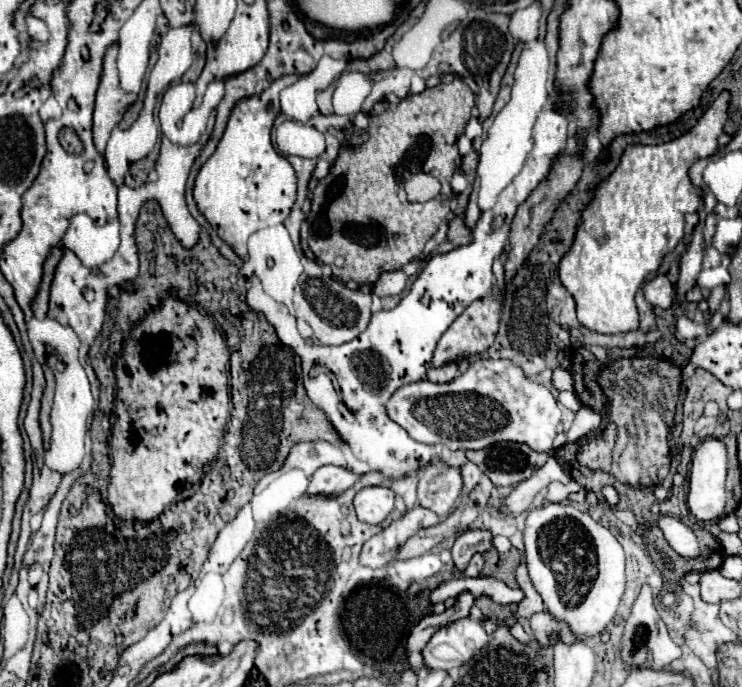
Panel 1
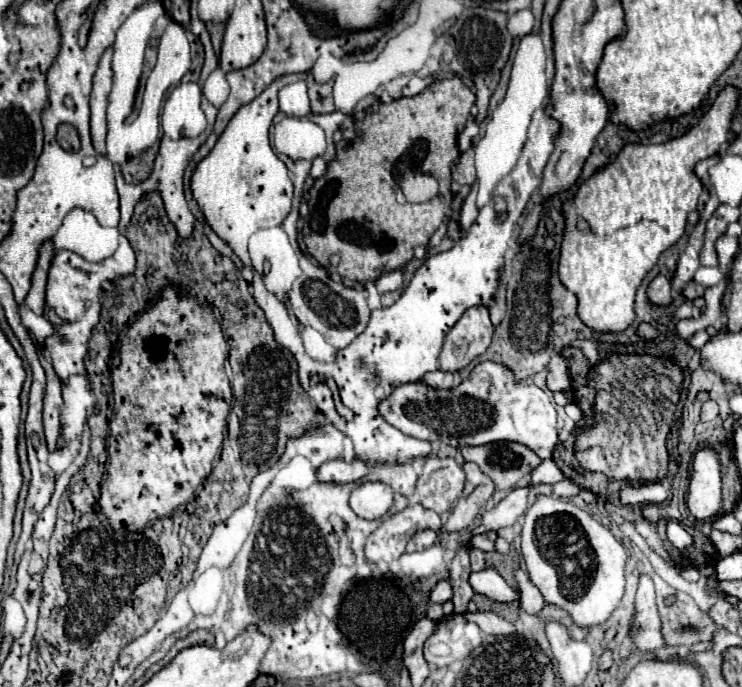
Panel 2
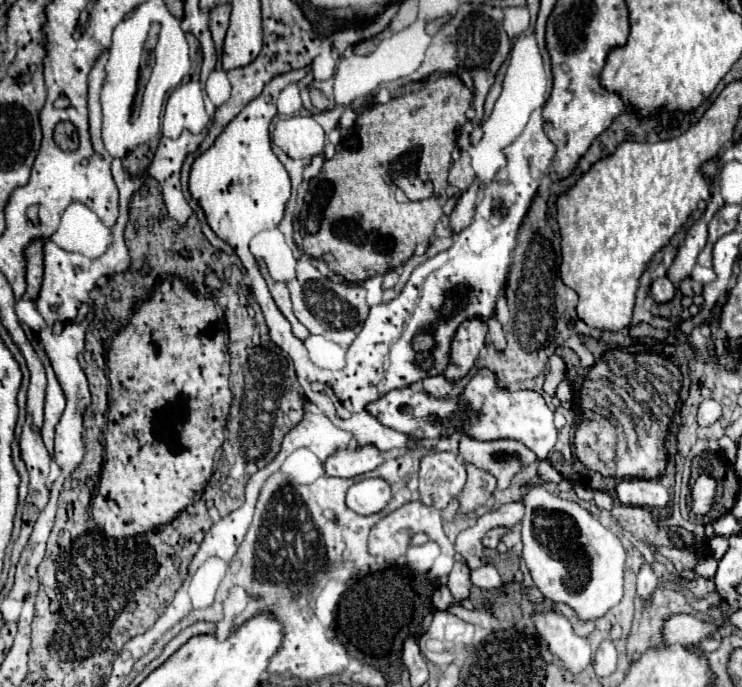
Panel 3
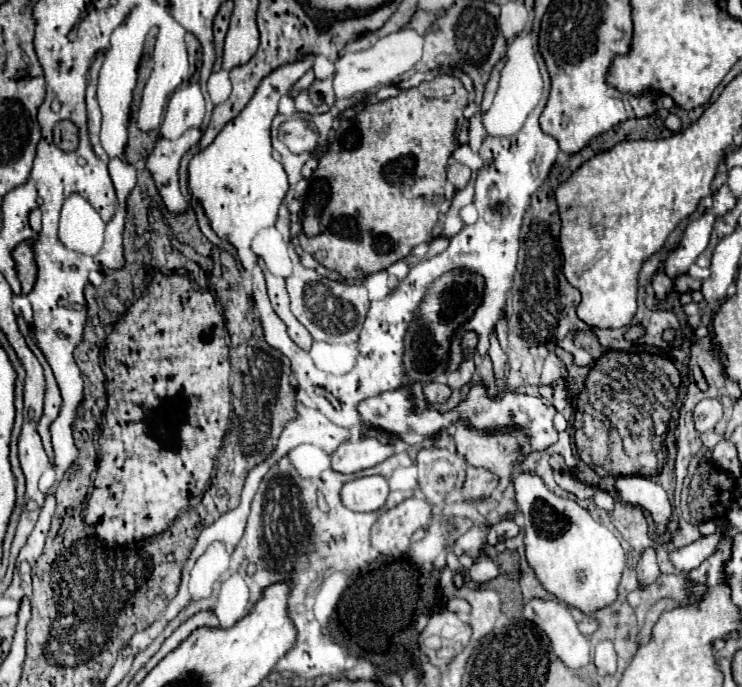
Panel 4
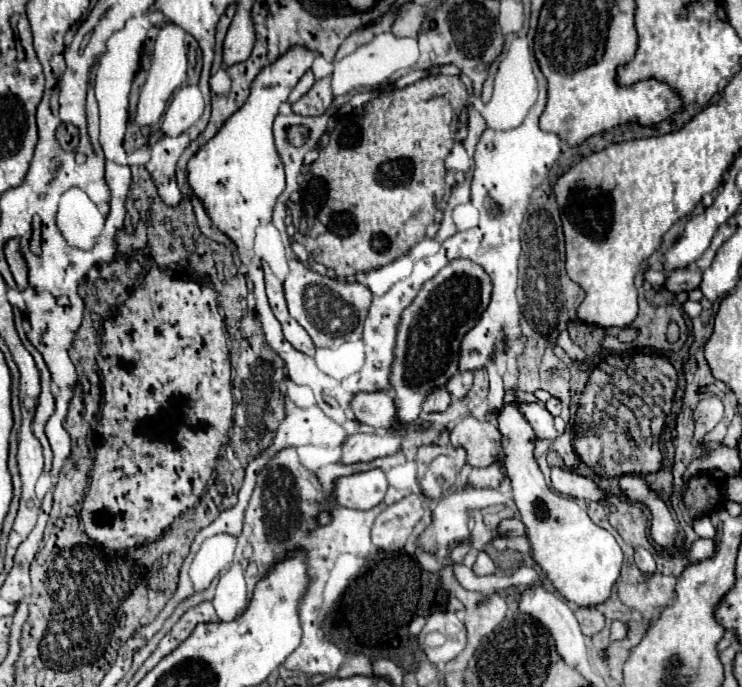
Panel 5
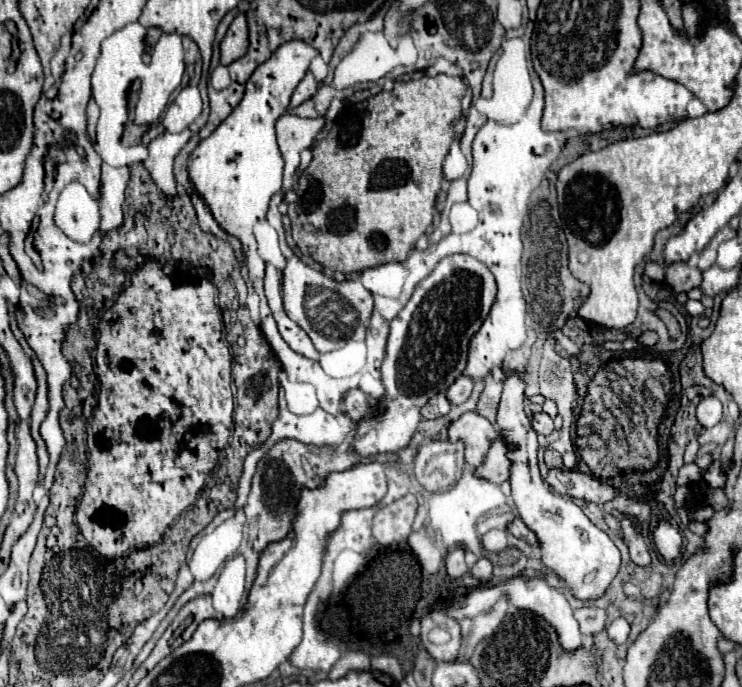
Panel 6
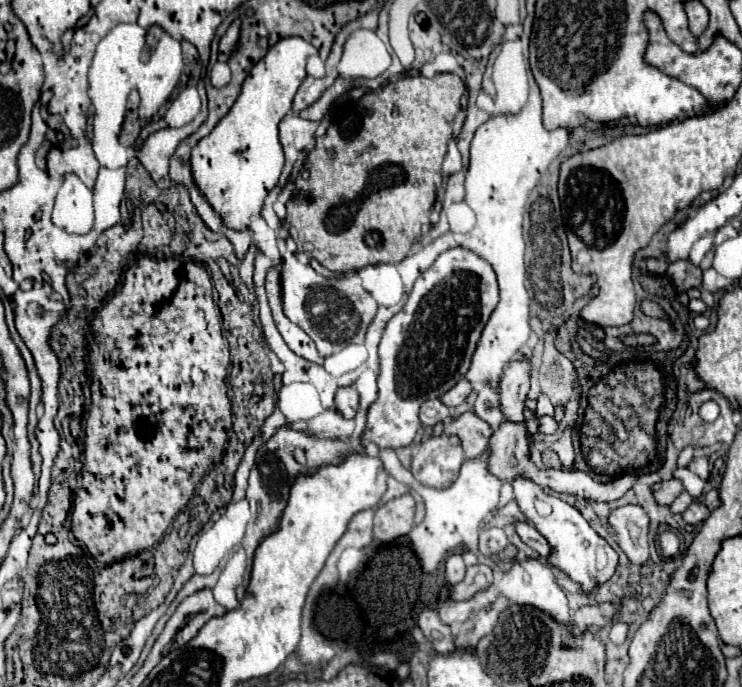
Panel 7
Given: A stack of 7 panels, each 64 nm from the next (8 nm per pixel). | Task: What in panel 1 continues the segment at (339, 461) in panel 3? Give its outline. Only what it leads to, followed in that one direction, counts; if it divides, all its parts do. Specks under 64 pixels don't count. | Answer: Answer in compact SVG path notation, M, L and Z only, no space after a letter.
M322 466L318 468L312 478L310 484L306 488L306 494L310 496L340 496L342 492L346 492L360 476L352 474L346 468L338 468L338 466Z

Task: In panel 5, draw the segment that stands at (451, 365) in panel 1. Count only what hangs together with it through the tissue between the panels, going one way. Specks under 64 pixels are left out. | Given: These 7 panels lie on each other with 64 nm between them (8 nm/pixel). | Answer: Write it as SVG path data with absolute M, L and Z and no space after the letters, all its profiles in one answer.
M434 388L434 390L426 396L422 410L428 412L428 414L430 414L430 412L444 412L444 410L448 408L448 404L450 404L450 392L448 392L446 388Z

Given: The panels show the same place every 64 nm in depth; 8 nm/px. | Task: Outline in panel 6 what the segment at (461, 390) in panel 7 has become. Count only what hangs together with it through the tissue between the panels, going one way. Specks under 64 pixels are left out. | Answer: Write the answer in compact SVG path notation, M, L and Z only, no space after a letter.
M458 376L456 382L446 390L446 398L452 402L452 404L462 404L468 400L472 392L472 378L470 376Z

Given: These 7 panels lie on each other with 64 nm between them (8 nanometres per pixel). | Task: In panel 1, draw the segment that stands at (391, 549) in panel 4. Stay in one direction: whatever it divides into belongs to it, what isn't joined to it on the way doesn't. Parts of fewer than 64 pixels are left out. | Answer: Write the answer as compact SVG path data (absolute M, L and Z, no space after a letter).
M422 506L412 508L410 512L406 512L402 518L394 520L386 530L378 532L376 536L372 536L360 552L360 564L368 566L368 568L380 568L388 562L392 562L398 554L398 548L420 528L428 528L428 526L436 526L440 522L440 518Z

